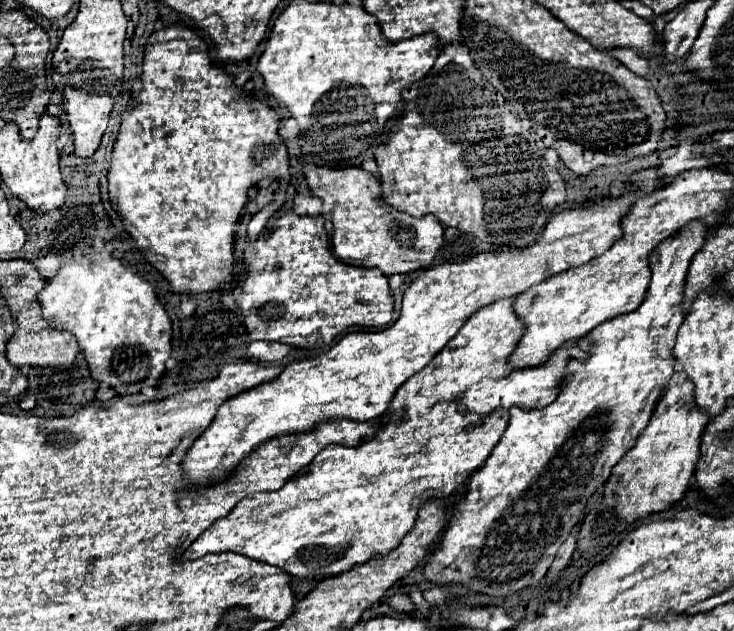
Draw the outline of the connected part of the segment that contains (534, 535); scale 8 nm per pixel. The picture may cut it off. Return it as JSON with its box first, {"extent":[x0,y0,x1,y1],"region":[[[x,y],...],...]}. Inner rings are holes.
{"extent":[425,222,709,598],"region":[[[691,222],[675,238],[663,240],[649,258],[653,278],[643,304],[635,312],[599,324],[579,342],[581,350],[587,350],[589,356],[587,360],[571,360],[567,364],[571,376],[559,398],[541,410],[509,410],[509,426],[501,440],[487,462],[469,478],[465,498],[455,498],[453,518],[425,564],[425,578],[429,582],[463,584],[475,594],[497,598],[531,588],[547,574],[559,546],[581,520],[579,516],[589,498],[609,480],[613,466],[635,446],[637,436],[649,424],[657,400],[675,372],[673,346],[685,318],[681,306],[685,276],[691,258],[705,244],[707,234],[709,230],[701,222]]]}

